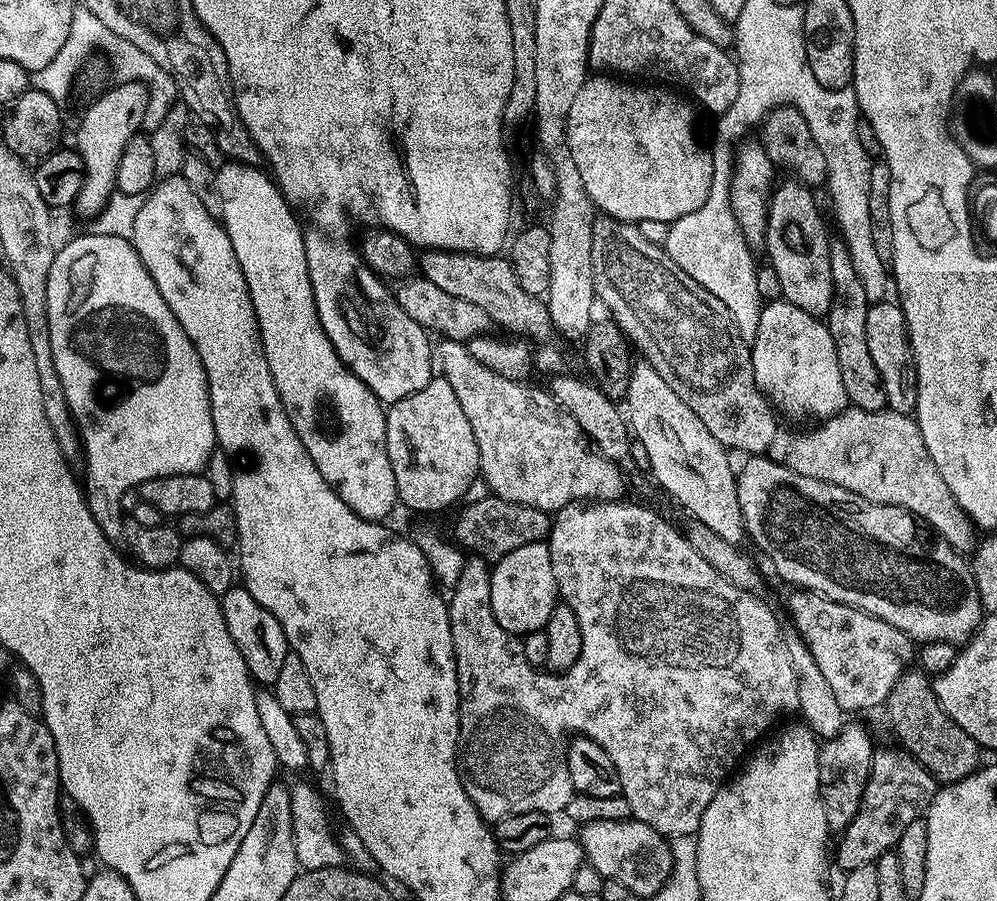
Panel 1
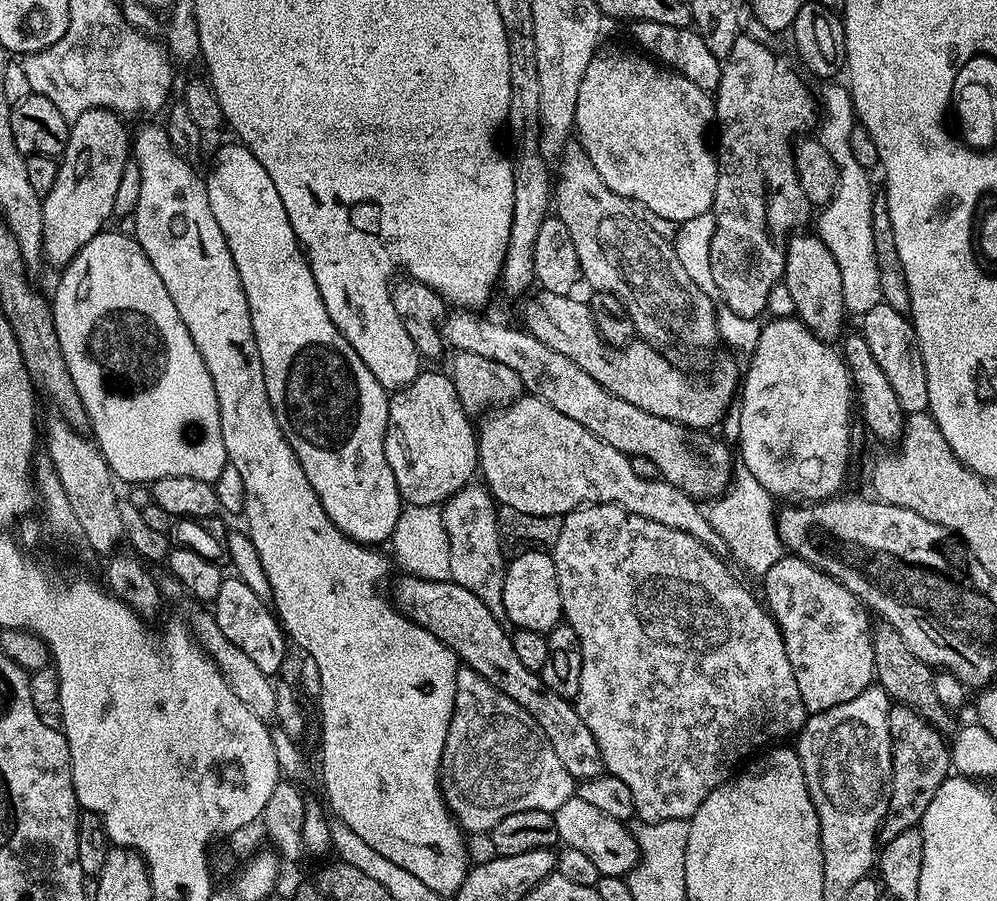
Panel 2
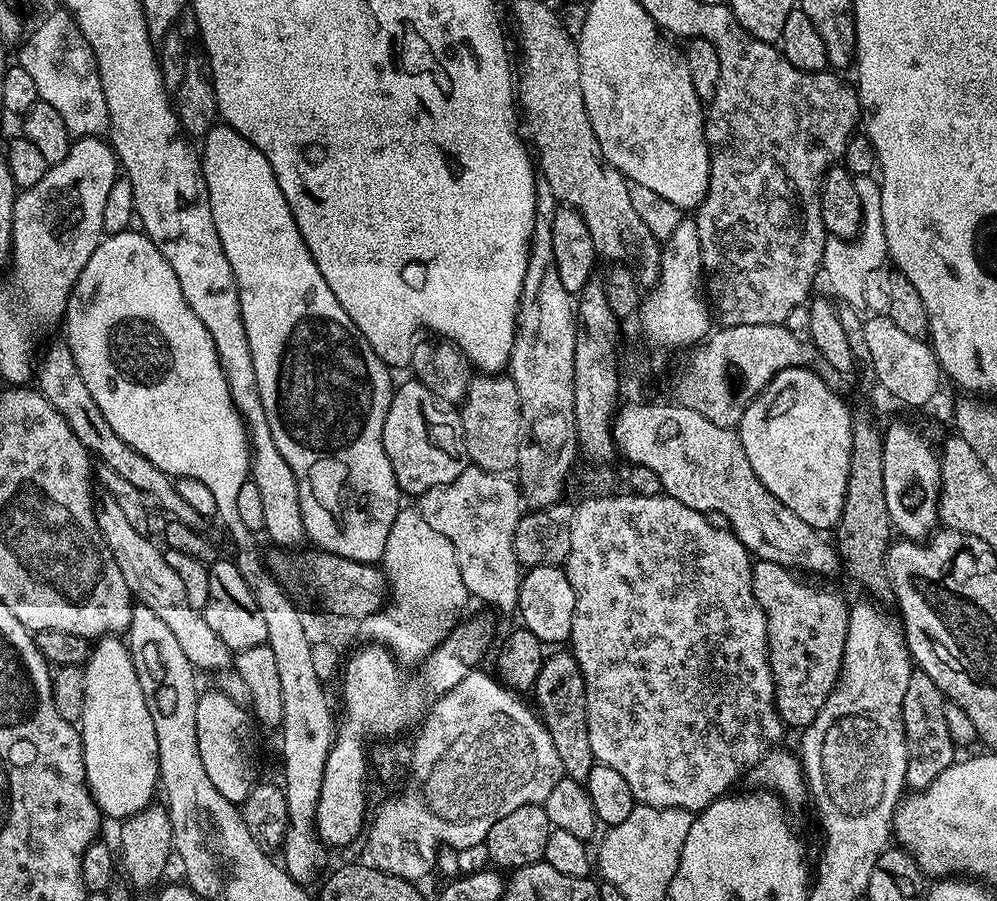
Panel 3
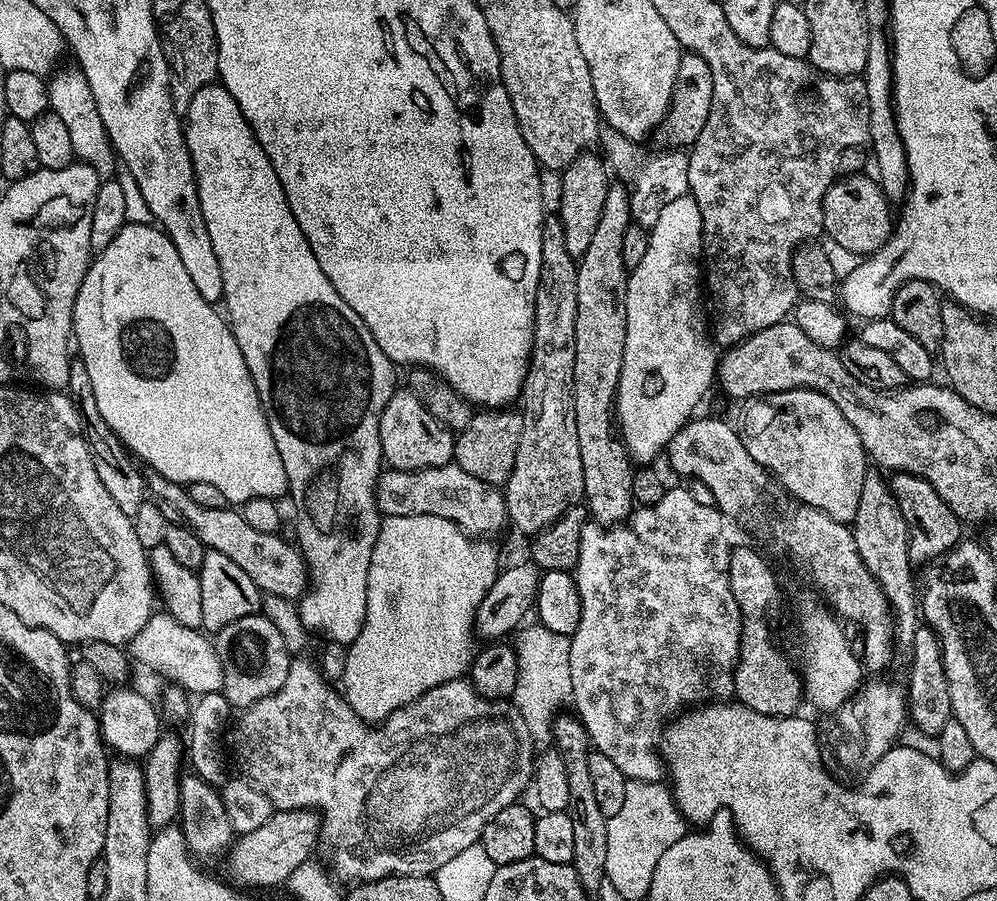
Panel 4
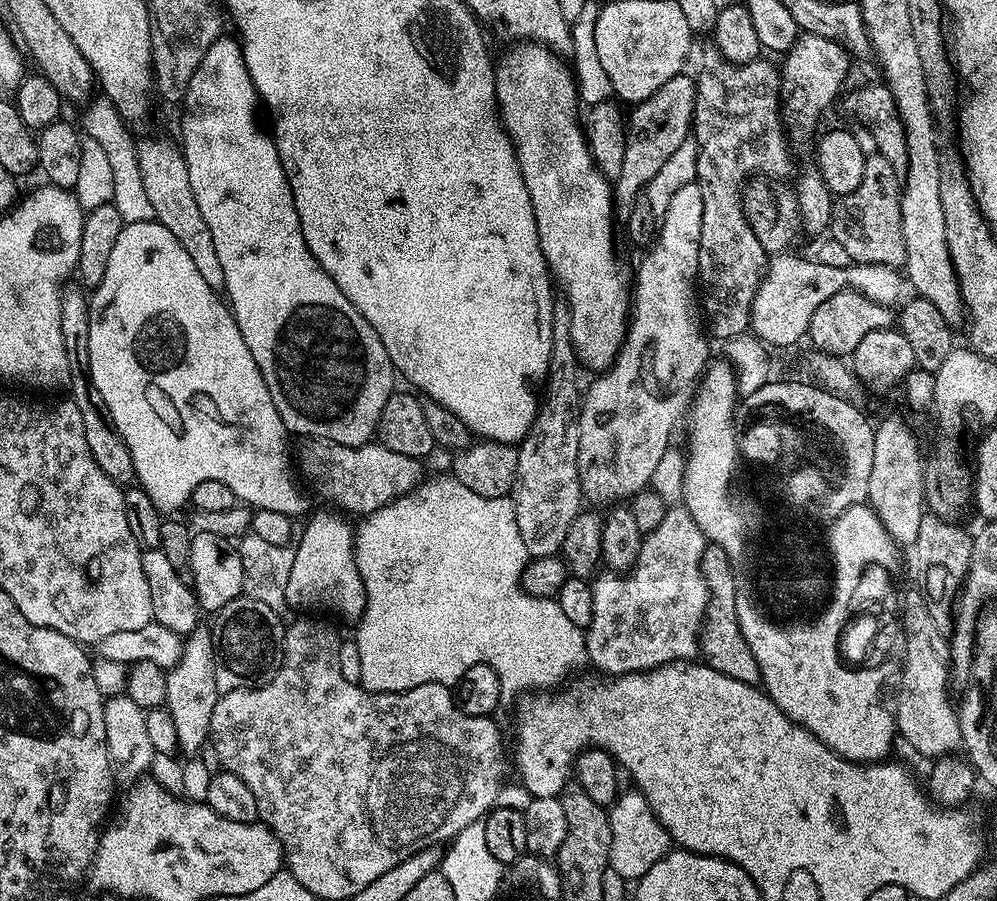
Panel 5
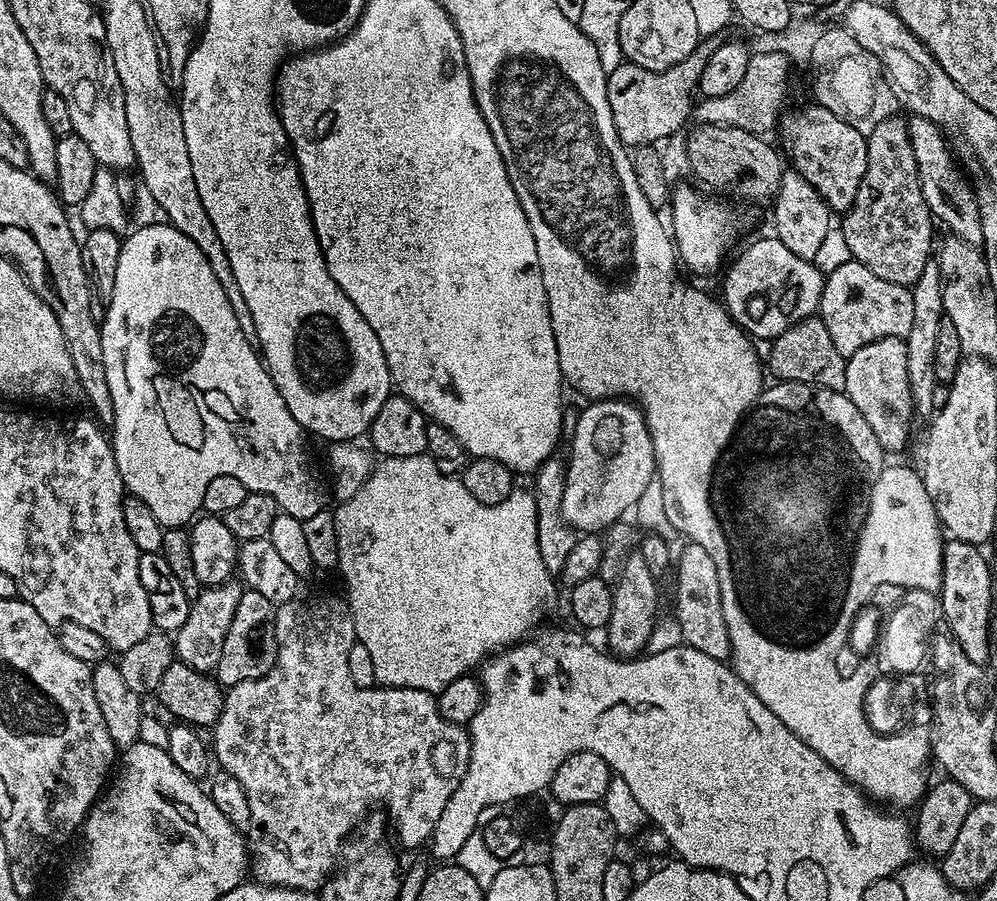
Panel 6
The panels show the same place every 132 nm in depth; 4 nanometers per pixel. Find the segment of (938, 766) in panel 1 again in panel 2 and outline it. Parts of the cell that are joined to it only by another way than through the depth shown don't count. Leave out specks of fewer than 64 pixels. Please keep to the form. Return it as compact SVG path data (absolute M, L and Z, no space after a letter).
M877 623L872 629L872 641L876 680L887 694L889 701L914 709L924 720L938 729L941 735L953 735L957 731L958 722L955 722L955 715L938 700L937 691L934 690L933 669L929 668L926 662L919 660L914 650L910 650L910 646L906 646L902 634L898 634L898 630L894 630L892 624Z

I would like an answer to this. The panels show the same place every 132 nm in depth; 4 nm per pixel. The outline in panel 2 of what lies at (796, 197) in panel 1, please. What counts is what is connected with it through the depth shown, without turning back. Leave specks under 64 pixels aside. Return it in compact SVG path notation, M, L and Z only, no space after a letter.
M804 234L793 235L788 241L787 250L784 251L784 279L782 282L786 286L786 290L790 290L790 299L794 302L794 310L796 311L795 319L801 320L806 326L806 330L810 330L810 334L814 334L814 338L835 345L846 332L846 327L844 328L846 313L842 298L842 273L838 270L838 262L834 262L834 254L830 254L830 250L826 250L819 235L800 235Z

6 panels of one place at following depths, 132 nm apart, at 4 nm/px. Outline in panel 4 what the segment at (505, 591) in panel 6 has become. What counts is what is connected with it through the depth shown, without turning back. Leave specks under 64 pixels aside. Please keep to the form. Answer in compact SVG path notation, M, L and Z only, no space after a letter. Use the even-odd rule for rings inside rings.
M414 514L413 516L384 516L380 522L378 542L374 542L374 554L370 558L370 574L368 575L368 593L366 594L366 618L362 626L362 634L354 638L352 644L347 645L345 674L342 677L342 695L356 714L369 725L375 726L386 719L394 710L398 710L407 704L413 704L418 697L426 694L439 684L445 684L451 680L459 680L469 671L474 647L474 621L476 607L482 602L482 598L490 590L490 586L496 580L497 572L501 571L499 564L500 552L492 545L488 538L473 538L459 528L454 522L446 518L438 518L430 514ZM539 622L533 623L533 628L528 627L521 627L514 636L518 658L518 684L514 686L511 703L520 711L535 747L544 750L552 744L552 722L563 709L560 707L573 703L570 639L562 634L554 634L554 630L546 630Z

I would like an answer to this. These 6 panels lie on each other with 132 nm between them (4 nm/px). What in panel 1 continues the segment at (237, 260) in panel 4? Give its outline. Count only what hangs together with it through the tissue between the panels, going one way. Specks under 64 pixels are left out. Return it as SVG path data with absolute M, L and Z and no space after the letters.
M224 162L219 167L214 172L216 193L220 199L218 216L225 234L230 238L230 246L234 246L238 266L246 278L246 286L260 327L266 366L270 366L270 374L274 378L274 386L278 390L282 406L302 446L306 446L306 454L314 458L314 466L342 498L342 502L346 502L346 506L350 506L350 510L354 510L354 514L358 514L363 520L387 521L387 516L391 514L392 507L397 507L398 501L394 470L390 466L384 441L386 408L341 362L330 338L322 330L306 266L304 232L296 221L296 214L280 189L270 186L269 175L260 173L259 167L239 162Z

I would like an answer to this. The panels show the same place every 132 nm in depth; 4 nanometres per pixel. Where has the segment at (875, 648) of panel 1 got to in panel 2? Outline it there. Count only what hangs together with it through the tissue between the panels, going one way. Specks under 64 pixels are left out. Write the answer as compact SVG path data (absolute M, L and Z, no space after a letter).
M785 554L780 561L766 570L762 575L762 582L764 582L763 603L766 605L768 611L771 612L772 618L775 620L777 626L780 627L780 633L784 639L784 645L786 646L786 658L790 658L790 666L794 670L794 682L798 682L798 694L802 694L804 709L807 710L809 714L825 712L834 706L842 706L842 702L850 702L854 698L858 698L858 694L862 694L867 688L873 687L874 681L876 680L874 642L872 641L872 629L874 624L873 621L868 621L868 616L870 617L869 609L860 603L857 596L850 594L850 590L846 590L846 586L842 586L842 582L830 578L822 570L810 566L810 562L806 562L802 558L791 554Z

